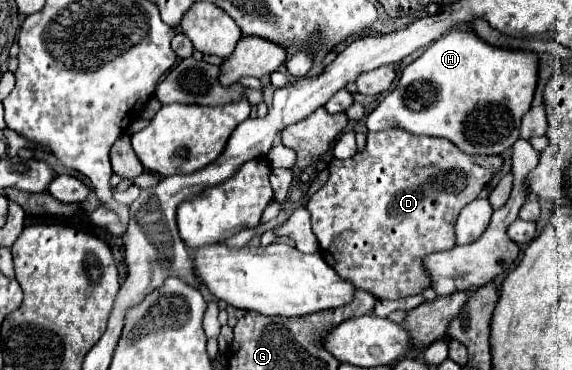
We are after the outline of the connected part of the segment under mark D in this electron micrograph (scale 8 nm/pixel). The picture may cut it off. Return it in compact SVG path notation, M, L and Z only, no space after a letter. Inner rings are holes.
M400 129L368 133L366 137L368 143L362 153L330 161L328 181L306 205L312 213L312 231L318 237L320 255L344 281L350 281L356 289L378 295L378 299L420 295L430 285L422 259L430 253L454 247L454 223L458 213L476 199L496 169L502 167L502 159L498 155L466 155L440 137L410 135Z

